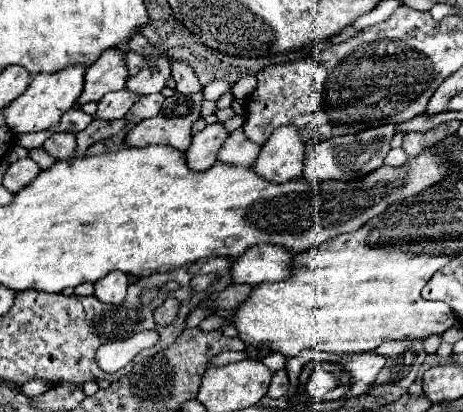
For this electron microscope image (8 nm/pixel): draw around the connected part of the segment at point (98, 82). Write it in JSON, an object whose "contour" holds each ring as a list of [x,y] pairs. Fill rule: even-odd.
{"contour":[[[105,50],[97,62],[93,62],[85,72],[85,88],[79,96],[79,104],[85,102],[99,102],[107,92],[123,90],[127,80],[127,64],[125,64],[125,52]]]}

